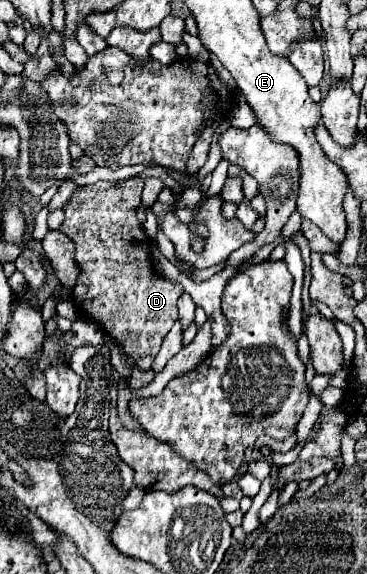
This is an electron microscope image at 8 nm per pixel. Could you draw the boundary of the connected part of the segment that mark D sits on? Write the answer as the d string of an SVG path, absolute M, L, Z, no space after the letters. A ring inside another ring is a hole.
M139 177L127 179L123 185L113 185L111 181L97 181L95 185L81 187L71 195L67 205L63 207L65 219L59 231L65 233L75 243L75 263L79 267L79 275L77 285L71 291L71 301L79 317L95 323L119 347L123 347L133 367L147 371L155 355L159 353L165 335L177 321L177 299L181 297L183 289L179 283L173 283L171 279L163 277L153 265L151 259L153 243L147 237L143 225L135 217L135 209L141 205L141 191L143 191L143 179Z

